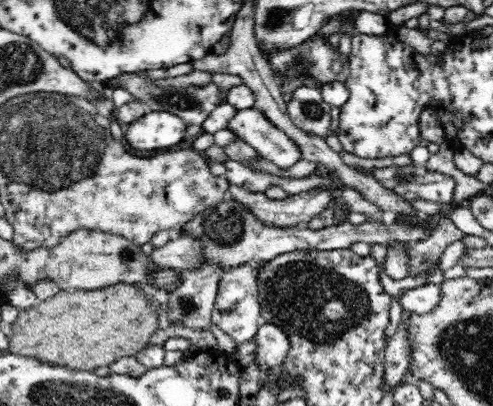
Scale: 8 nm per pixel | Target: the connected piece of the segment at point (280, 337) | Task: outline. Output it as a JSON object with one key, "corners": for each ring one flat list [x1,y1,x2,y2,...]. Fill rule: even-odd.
{"corners":[[261,322,254,340,260,371,267,373,269,369,278,368,287,359,291,346,288,336,280,327]]}

